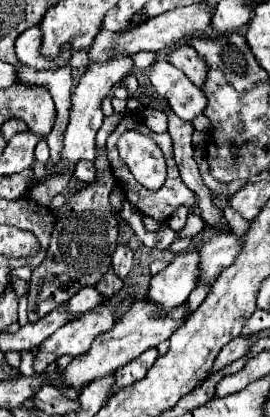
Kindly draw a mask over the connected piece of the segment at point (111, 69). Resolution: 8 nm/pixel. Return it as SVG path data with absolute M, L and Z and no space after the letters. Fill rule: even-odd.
M120 55L120 59L116 59L116 63L100 63L100 67L92 67L92 71L86 71L82 77L80 77L80 83L78 87L72 91L72 105L70 105L70 119L68 119L68 127L66 127L66 135L64 135L64 151L62 151L62 161L60 165L54 169L54 171L48 171L46 165L42 163L34 163L36 167L36 183L42 179L42 177L50 177L50 175L56 175L56 173L62 173L64 171L64 165L66 163L72 163L72 167L80 161L80 159L94 159L94 153L96 153L96 133L102 125L102 99L108 95L108 91L128 73L132 73L134 69L134 63L132 63L132 57L128 55Z

